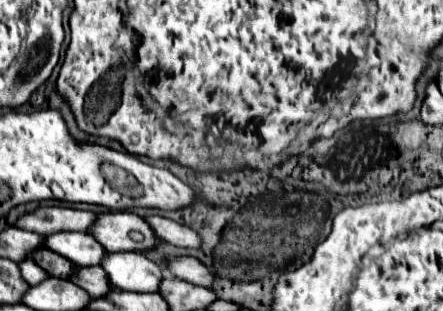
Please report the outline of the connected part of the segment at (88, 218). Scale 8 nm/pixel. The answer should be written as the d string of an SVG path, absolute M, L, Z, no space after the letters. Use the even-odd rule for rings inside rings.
M40 206L24 216L18 218L16 226L22 230L36 232L40 236L44 234L54 234L54 232L64 232L64 230L82 230L86 232L88 226L92 224L92 212L78 210L72 206Z

